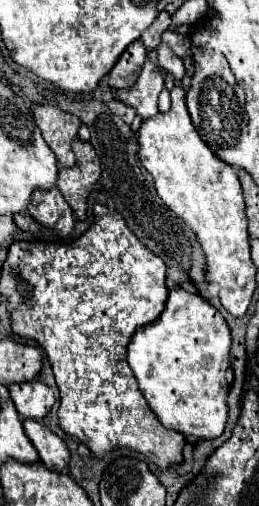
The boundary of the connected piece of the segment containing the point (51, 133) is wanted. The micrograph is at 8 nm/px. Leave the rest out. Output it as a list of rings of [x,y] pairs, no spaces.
[[[35,104],[33,116],[45,142],[57,154],[59,166],[65,166],[65,168],[75,166],[75,154],[71,150],[71,142],[77,138],[77,132],[83,122],[75,114],[63,112],[61,108],[49,106],[49,104],[45,106]]]

